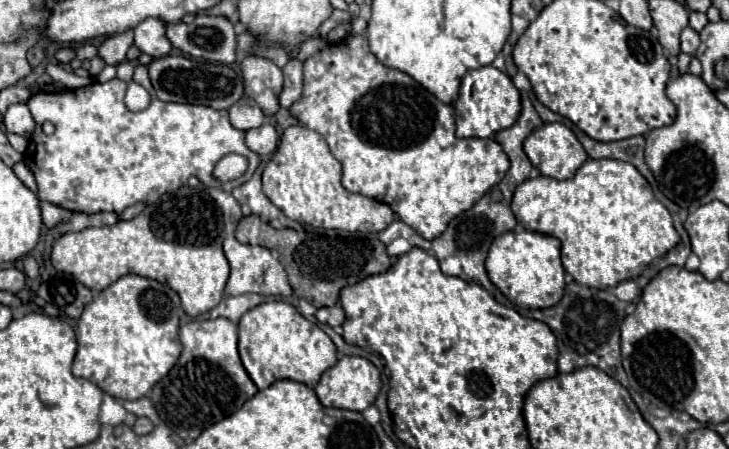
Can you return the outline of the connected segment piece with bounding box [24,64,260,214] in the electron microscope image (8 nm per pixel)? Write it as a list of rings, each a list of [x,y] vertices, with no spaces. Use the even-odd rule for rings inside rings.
[[[142,64],[134,68],[134,78],[150,92],[150,106],[136,114],[124,104],[128,84],[118,78],[106,84],[92,82],[78,90],[40,92],[28,100],[36,130],[28,142],[24,164],[36,178],[40,200],[70,212],[120,214],[138,202],[154,204],[162,194],[178,190],[190,176],[226,192],[252,178],[260,156],[244,144],[244,132],[230,124],[226,110],[160,102],[152,90],[148,68]],[[44,122],[54,124],[54,134],[42,132]],[[230,152],[246,156],[250,166],[244,176],[224,184],[212,178],[212,168]]]

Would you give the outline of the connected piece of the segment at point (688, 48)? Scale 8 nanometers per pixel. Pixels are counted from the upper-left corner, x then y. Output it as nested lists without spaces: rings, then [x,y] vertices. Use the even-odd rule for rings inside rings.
[[[684,28],[682,36],[680,36],[680,50],[686,54],[694,54],[700,46],[700,36],[696,30],[692,28]]]

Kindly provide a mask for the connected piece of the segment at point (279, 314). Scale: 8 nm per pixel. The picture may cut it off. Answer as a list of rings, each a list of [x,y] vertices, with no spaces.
[[[276,300],[248,310],[238,324],[238,352],[258,390],[276,380],[296,380],[314,388],[324,370],[336,364],[336,346],[314,322],[306,320],[292,304]]]

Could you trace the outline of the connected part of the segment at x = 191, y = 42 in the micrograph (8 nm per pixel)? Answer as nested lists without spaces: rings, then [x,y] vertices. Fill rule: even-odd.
[[[196,16],[194,22],[166,26],[166,38],[184,54],[208,62],[232,64],[236,60],[236,34],[224,16]]]

